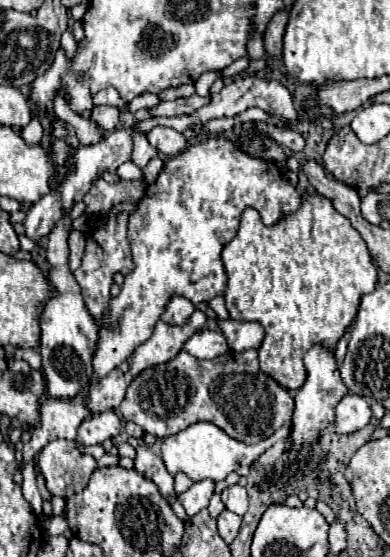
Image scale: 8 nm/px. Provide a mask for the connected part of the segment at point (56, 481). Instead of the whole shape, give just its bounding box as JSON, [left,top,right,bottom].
[36,440,96,498]

